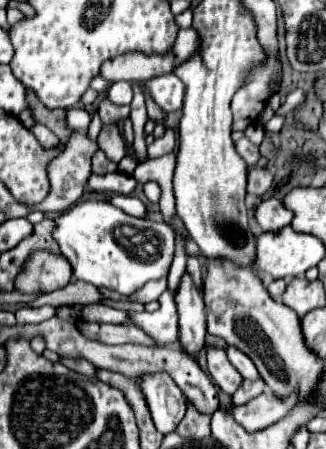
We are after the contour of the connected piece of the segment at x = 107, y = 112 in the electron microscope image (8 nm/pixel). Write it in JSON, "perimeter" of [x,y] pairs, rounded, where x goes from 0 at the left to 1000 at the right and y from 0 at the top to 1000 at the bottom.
{"perimeter":[[[334,220],[310,225],[304,238],[298,238],[298,247],[304,247],[304,261],[310,261],[310,274],[316,274],[316,278],[322,278],[322,274],[334,278],[334,274],[371,269],[371,265],[383,265],[383,261],[396,256],[396,238],[359,238],[359,234],[347,234]]]}

